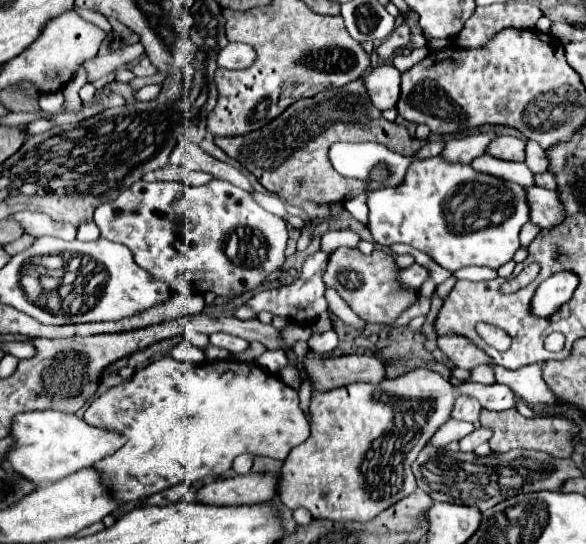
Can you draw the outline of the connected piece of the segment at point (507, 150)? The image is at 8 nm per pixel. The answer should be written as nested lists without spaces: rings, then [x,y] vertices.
[[[497,137],[489,149],[489,155],[497,159],[507,159],[507,161],[523,161],[525,159],[525,141],[517,137]]]

